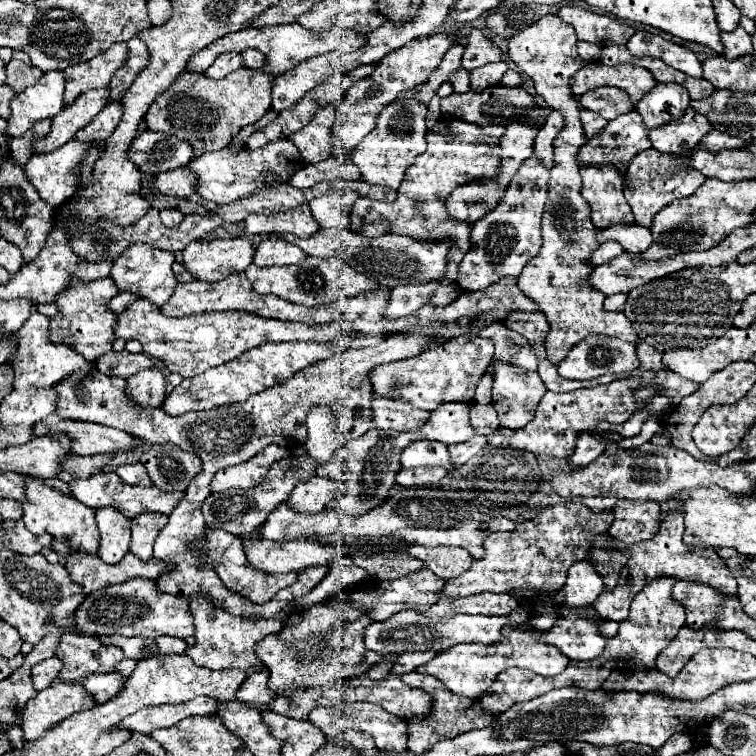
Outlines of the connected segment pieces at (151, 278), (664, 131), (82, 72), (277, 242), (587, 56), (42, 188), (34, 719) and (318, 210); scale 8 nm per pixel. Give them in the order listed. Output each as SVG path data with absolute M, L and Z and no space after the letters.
M135 245L135 247L129 247L127 251L123 251L123 255L119 255L119 259L113 263L111 279L115 281L119 291L135 293L139 299L147 299L153 305L161 307L167 303L167 299L173 295L173 291L177 287L177 277L171 271L173 261L175 261L175 257L169 251Z
M687 107L685 115L675 123L651 129L649 139L653 143L653 149L661 153L685 153L695 149L711 129L713 125L705 115Z
M119 41L111 49L103 51L103 55L97 55L95 59L87 63L79 63L75 67L67 67L65 73L65 103L71 103L77 95L89 91L107 87L109 75L113 75L119 67L127 63L127 43Z
M263 237L259 247L255 249L253 263L259 267L271 267L271 265L297 265L303 263L307 257L305 251L295 247L293 243L285 239L275 237Z
M584 41L578 42L579 55L581 55L581 59L585 59L587 63L593 63L593 61L599 61L599 55L601 55L601 49L599 47L595 47L595 45L591 45L591 43L587 43Z
M73 139L57 151L33 155L23 165L27 181L51 207L59 207L63 199L71 199L75 195L75 187L71 187L71 167L83 159L83 147L89 145Z
M53 683L47 689L41 689L37 693L37 697L29 699L25 709L23 709L23 735L27 741L33 741L37 737L43 735L43 731L51 729L55 723L63 721L67 715L73 715L77 711L85 711L95 707L95 701L91 699L91 695L87 695L87 691L83 691L83 685L79 683Z
M329 189L317 199L309 203L311 213L319 227L337 227L337 229L347 229L349 227L349 213L351 205L359 195L355 191L343 189Z

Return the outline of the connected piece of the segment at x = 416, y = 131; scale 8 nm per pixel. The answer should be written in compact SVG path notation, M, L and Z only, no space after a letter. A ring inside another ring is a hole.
M411 99L405 107L391 107L391 103L379 113L375 129L359 143L355 149L355 155L351 157L353 163L361 169L361 177L367 183L377 183L377 185L387 185L397 189L399 183L403 181L405 169L413 163L417 155L421 155L427 145L425 145L425 135L427 135L427 107L419 99Z

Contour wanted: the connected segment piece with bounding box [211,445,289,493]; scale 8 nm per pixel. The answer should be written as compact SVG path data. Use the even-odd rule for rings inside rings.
M269 445L263 451L259 451L255 457L251 457L249 461L217 471L215 477L211 479L211 491L219 493L219 491L227 491L231 487L241 487L241 489L255 487L265 479L269 467L275 461L283 459L285 455L289 455L289 451L285 453L285 447Z

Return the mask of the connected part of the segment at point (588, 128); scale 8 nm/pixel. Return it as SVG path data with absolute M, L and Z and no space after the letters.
M587 109L581 111L581 123L583 123L587 139L591 139L595 133L599 133L607 125L607 121L603 117L599 117L599 115L595 115L593 111L587 111Z

